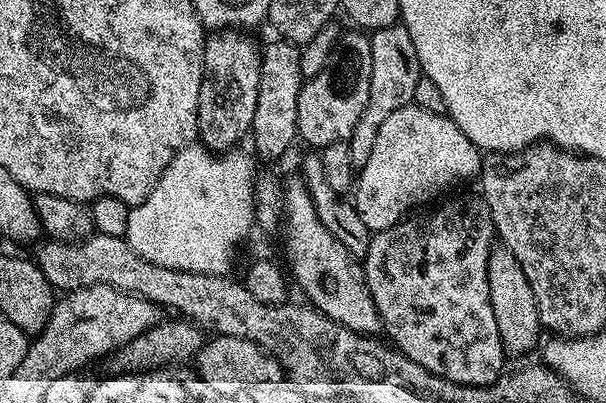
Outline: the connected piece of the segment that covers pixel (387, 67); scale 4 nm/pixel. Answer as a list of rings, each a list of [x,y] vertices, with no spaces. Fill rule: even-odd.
[[[403,23],[375,30],[371,38],[370,99],[366,103],[366,111],[362,111],[358,127],[354,127],[351,141],[348,142],[350,155],[357,167],[370,159],[370,151],[374,151],[374,139],[378,139],[378,130],[382,128],[382,123],[386,123],[386,118],[394,115],[394,111],[412,104],[414,87],[418,87],[418,79],[422,76],[418,51],[414,51],[414,43],[410,43],[410,31],[406,31]]]

